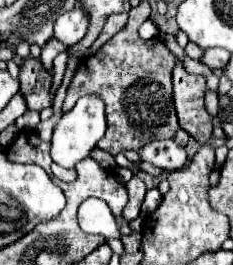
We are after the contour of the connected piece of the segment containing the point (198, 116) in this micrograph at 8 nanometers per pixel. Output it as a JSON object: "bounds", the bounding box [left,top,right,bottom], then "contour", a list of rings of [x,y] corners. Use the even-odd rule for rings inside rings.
{"bounds":[173,60,213,144],"contour":[[[177,60],[173,68],[173,102],[179,118],[179,126],[189,132],[199,144],[211,138],[213,122],[205,110],[203,98],[207,90],[207,78],[201,74],[191,74],[185,70],[183,62]]]}

